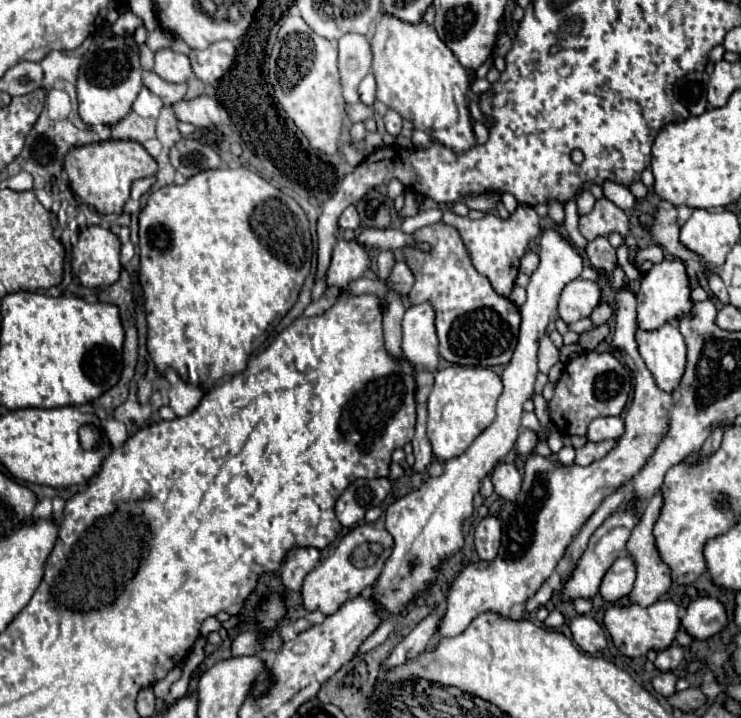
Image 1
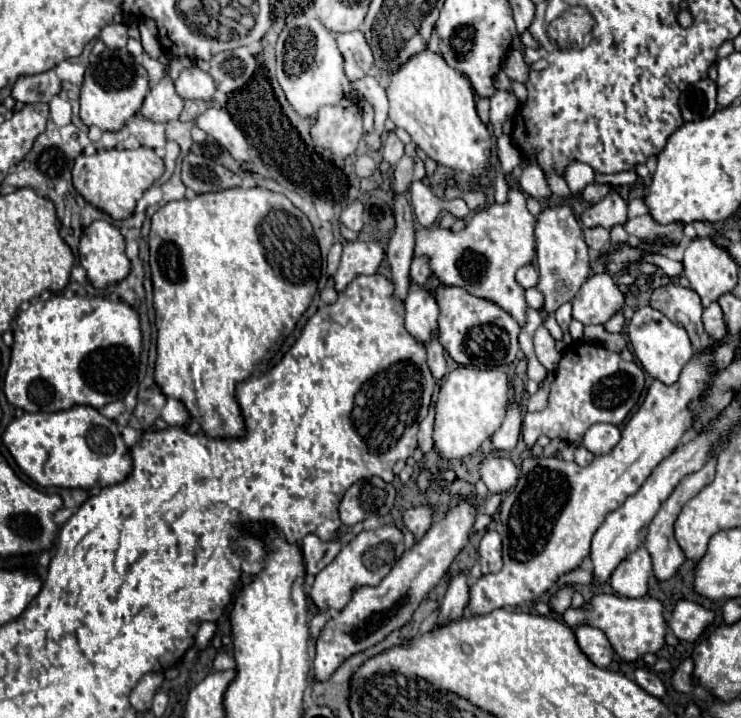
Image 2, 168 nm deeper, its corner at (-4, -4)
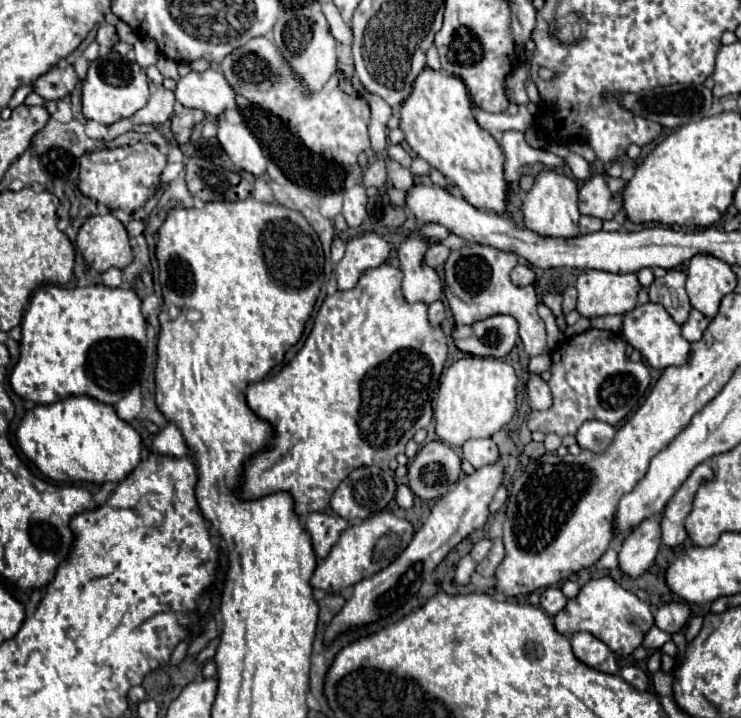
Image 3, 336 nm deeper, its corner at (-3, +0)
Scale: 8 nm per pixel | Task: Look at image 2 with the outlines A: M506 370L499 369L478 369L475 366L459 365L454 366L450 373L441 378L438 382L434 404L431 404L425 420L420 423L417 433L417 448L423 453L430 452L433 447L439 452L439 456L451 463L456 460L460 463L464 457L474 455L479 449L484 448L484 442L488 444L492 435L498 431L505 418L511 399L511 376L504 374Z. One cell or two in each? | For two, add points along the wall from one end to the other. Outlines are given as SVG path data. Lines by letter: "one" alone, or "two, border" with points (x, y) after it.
A: two, border (434, 404), (433, 425), (433, 446)

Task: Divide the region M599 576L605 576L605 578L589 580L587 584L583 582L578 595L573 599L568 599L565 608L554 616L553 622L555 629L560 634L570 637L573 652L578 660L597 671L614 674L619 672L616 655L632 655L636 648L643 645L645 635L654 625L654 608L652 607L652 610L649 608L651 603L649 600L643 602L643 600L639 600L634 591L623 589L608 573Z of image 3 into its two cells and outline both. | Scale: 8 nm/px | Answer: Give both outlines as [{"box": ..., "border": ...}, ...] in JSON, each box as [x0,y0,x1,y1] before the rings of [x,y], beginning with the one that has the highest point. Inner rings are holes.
[{"box":[554,573,654,655],"border":[[[608,573],[599,576],[605,576],[605,578],[589,580],[587,584],[583,582],[578,595],[573,599],[568,599],[565,608],[554,616],[555,629],[560,634],[568,636],[576,634],[576,632],[591,632],[593,636],[605,642],[615,655],[632,655],[636,648],[643,645],[645,635],[654,625],[654,608],[652,607],[652,610],[649,608],[651,603],[649,600],[643,602],[643,600],[639,600],[634,591],[623,589]]]},{"box":[569,632,619,674],"border":[[[576,632],[569,637],[575,657],[583,664],[607,674],[619,672],[616,655],[605,642],[591,632]]]}]

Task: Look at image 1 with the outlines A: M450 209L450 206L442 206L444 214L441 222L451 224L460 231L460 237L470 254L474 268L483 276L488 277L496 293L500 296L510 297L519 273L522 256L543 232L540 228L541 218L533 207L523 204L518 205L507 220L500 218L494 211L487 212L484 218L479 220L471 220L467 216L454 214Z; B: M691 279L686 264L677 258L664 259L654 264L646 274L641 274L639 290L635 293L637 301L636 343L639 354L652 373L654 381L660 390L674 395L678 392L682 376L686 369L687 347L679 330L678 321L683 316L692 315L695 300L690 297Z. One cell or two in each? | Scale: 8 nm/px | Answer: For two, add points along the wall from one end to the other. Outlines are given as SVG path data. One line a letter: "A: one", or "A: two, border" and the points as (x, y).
A: one
B: two, border (677, 322), (666, 321), (650, 331), (637, 329)

